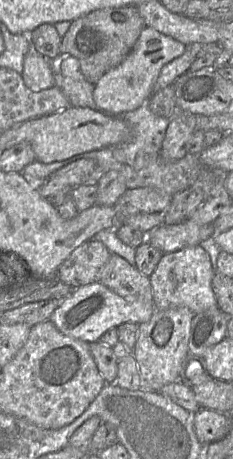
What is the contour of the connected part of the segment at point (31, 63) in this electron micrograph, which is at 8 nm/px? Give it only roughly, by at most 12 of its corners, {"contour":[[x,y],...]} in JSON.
{"contour":[[31,47],[22,78],[34,92],[55,86],[48,59]]}

